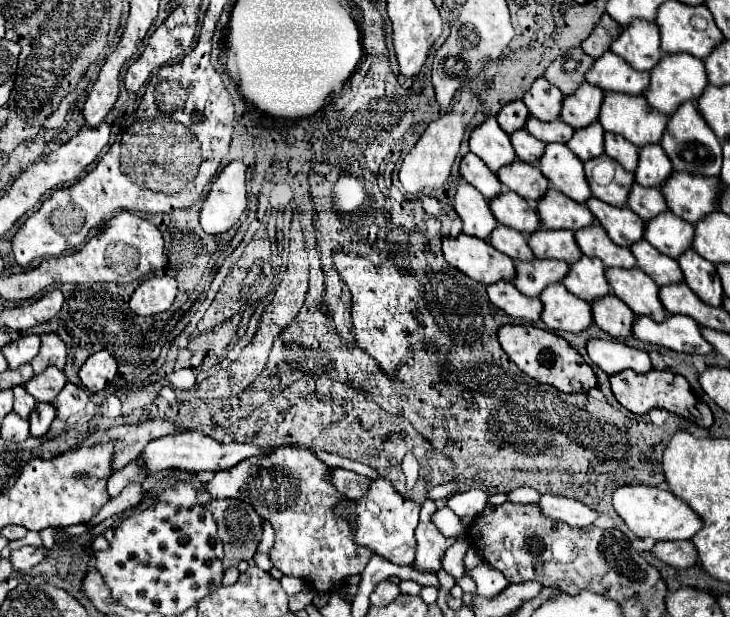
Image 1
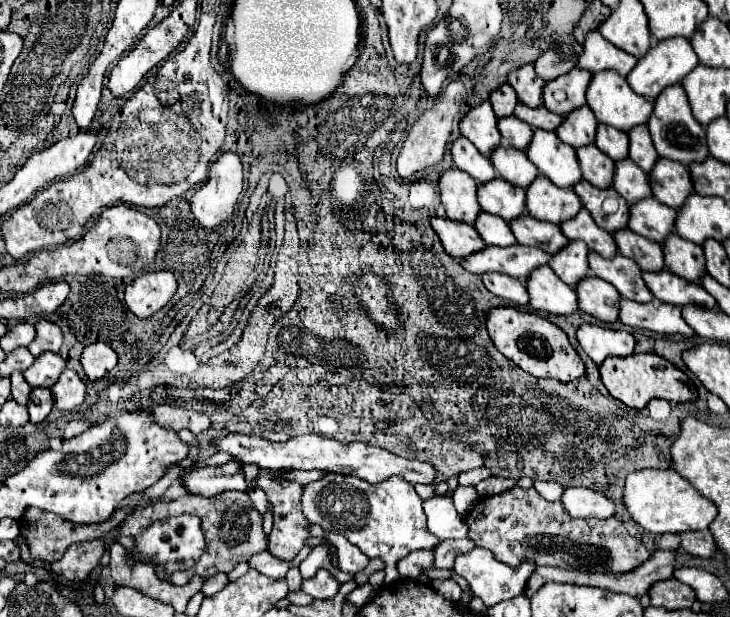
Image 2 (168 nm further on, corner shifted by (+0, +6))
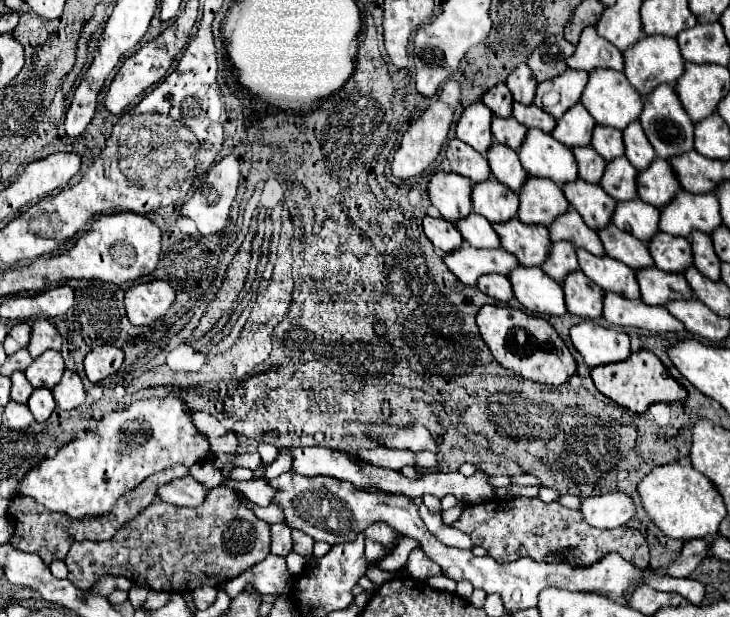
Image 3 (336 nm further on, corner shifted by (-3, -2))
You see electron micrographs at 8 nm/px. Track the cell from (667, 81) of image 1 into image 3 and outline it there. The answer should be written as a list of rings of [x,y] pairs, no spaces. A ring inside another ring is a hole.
[[[658,34],[654,36],[644,36],[640,42],[630,46],[630,50],[624,56],[624,74],[628,82],[642,94],[650,94],[660,84],[674,84],[676,78],[680,78],[684,70],[684,58],[680,54],[678,42],[674,38],[662,38]]]

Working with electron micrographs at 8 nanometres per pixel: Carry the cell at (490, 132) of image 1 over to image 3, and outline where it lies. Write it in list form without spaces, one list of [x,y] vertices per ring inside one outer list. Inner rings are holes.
[[[474,102],[462,112],[456,124],[456,136],[462,142],[470,144],[480,154],[486,154],[488,148],[492,146],[490,120],[492,120],[492,112],[486,108],[486,104]]]

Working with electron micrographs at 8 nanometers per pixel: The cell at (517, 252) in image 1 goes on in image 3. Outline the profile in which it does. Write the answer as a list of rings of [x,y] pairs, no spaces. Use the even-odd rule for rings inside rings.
[[[472,212],[470,218],[462,218],[462,222],[456,222],[456,228],[462,234],[464,242],[468,242],[474,248],[498,248],[500,246],[492,224],[480,214]]]

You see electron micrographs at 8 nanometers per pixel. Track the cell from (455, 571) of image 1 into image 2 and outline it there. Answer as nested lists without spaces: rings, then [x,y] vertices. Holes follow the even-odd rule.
[[[471,538],[461,540],[443,540],[433,552],[435,552],[435,568],[453,568],[455,554],[465,554],[467,550],[473,550],[475,544]]]

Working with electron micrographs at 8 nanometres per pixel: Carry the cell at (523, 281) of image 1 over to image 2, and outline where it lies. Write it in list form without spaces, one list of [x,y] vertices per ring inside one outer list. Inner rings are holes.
[[[513,244],[507,248],[487,246],[485,250],[465,258],[461,266],[473,274],[485,274],[485,272],[509,274],[525,284],[531,272],[539,266],[547,266],[549,260],[551,260],[551,254],[547,254],[545,250]]]

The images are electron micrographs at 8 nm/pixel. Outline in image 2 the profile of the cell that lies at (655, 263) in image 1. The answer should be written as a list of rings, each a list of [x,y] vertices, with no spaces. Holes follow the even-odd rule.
[[[619,230],[613,234],[617,248],[623,256],[635,260],[643,272],[657,272],[665,268],[663,262],[663,248],[661,244],[655,244],[643,236],[637,236],[631,230]]]

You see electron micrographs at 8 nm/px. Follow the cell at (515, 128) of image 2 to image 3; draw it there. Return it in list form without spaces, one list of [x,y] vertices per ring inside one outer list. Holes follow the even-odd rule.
[[[498,116],[492,118],[492,136],[494,136],[494,140],[500,142],[500,144],[510,146],[512,150],[518,150],[522,146],[522,142],[526,138],[526,132],[528,132],[528,128],[522,126],[520,122],[514,122],[512,116],[506,118],[506,120],[498,118]]]

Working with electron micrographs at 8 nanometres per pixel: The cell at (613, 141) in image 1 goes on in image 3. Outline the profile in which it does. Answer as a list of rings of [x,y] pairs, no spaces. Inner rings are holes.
[[[594,126],[592,132],[592,148],[606,160],[614,160],[624,154],[624,142],[622,142],[622,132],[608,128],[608,126]]]

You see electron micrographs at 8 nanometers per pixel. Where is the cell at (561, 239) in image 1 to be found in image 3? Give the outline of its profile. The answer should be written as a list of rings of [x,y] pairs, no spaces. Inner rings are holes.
[[[512,218],[502,224],[492,224],[500,238],[500,246],[510,254],[516,254],[522,266],[542,266],[550,250],[548,228],[542,224],[522,224]]]

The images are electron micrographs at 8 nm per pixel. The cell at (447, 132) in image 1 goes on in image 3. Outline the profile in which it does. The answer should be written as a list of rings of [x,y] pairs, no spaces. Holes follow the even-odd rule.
[[[448,80],[440,88],[440,94],[420,114],[420,118],[414,120],[408,126],[408,130],[404,132],[402,142],[400,142],[400,148],[396,150],[394,160],[392,160],[392,166],[390,166],[390,170],[392,170],[392,174],[396,178],[414,178],[414,176],[420,176],[436,160],[442,144],[448,140],[448,128],[452,124],[454,108],[458,106],[458,102],[460,102],[460,84],[454,82],[454,80]]]

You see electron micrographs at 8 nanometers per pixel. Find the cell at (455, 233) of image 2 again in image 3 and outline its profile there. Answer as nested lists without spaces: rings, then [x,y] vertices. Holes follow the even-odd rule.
[[[424,216],[422,228],[424,228],[426,238],[434,244],[434,248],[440,248],[442,252],[452,252],[462,244],[460,232],[454,228],[452,222],[448,222],[444,218]]]

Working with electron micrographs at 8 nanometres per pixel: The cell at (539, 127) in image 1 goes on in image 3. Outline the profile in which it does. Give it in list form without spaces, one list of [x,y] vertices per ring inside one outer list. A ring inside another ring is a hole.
[[[514,102],[512,116],[520,124],[524,124],[524,126],[528,126],[528,128],[540,128],[544,132],[550,132],[556,126],[556,120],[550,114],[546,114],[544,110],[540,110],[538,106],[534,106],[534,104],[522,106],[520,102]]]

